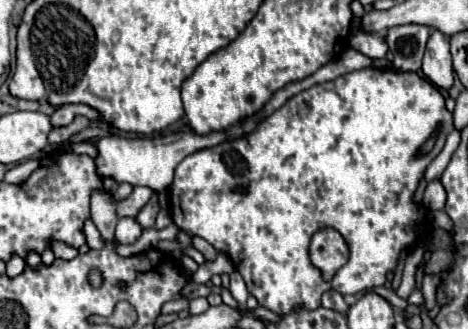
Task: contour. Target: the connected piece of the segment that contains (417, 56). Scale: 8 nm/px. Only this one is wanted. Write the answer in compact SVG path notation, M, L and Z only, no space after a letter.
M419 24L393 26L393 30L387 30L387 44L393 56L391 68L399 72L419 72L429 36L431 28Z

